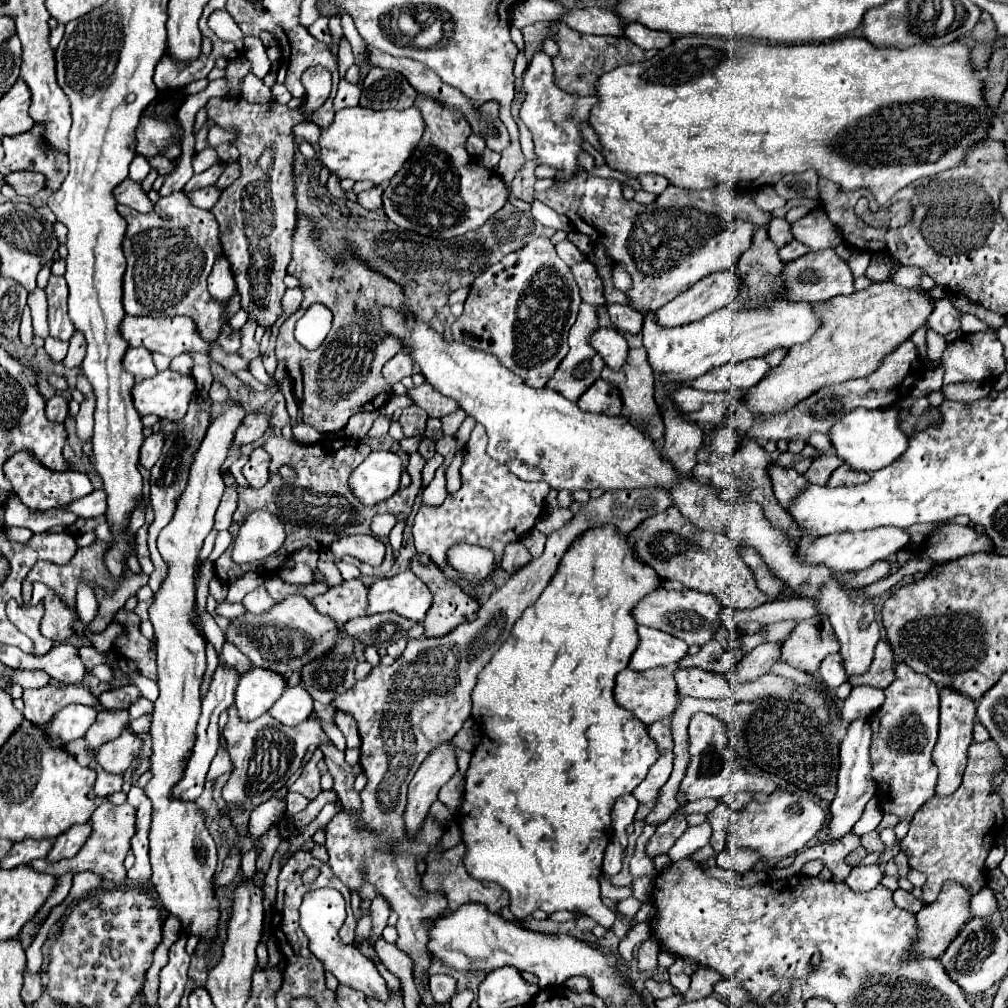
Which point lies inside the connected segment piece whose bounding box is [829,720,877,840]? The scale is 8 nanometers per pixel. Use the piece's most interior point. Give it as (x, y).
(855, 787)

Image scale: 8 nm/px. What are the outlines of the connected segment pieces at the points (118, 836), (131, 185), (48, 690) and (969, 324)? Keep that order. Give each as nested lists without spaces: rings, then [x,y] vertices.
[[[105,802],[103,806],[99,806],[93,812],[91,822],[93,822],[93,834],[89,838],[89,844],[85,844],[73,858],[63,858],[59,862],[33,860],[33,862],[29,862],[29,866],[35,872],[45,872],[45,874],[53,874],[53,876],[63,876],[67,872],[77,874],[77,872],[91,870],[91,872],[103,876],[105,880],[113,882],[115,886],[123,886],[127,882],[127,872],[125,872],[125,866],[123,866],[123,858],[129,852],[129,838],[133,836],[133,830],[135,830],[135,808],[129,806],[129,804],[117,806],[117,804]]]
[[[127,178],[127,180],[123,182],[123,186],[119,186],[113,194],[115,194],[115,198],[117,198],[119,204],[131,206],[131,208],[135,208],[137,212],[147,214],[147,212],[153,212],[153,210],[155,210],[155,204],[149,200],[147,192],[143,192],[141,184],[135,182],[135,180],[131,180],[131,178]]]
[[[48,684],[39,689],[24,689],[23,700],[25,700],[23,716],[37,724],[51,722],[51,718],[61,708],[73,702],[97,706],[97,698],[83,686],[75,686],[75,684],[61,687]]]
[[[963,314],[961,318],[961,330],[965,330],[965,334],[973,334],[973,332],[997,332],[997,328],[987,326],[983,320],[979,320],[973,314]]]

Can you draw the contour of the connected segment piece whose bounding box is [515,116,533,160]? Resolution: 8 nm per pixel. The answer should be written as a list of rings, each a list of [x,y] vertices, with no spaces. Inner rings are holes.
[[[519,116],[515,118],[515,122],[517,122],[519,132],[521,132],[521,148],[523,148],[523,154],[525,154],[527,160],[531,160],[531,158],[533,158],[533,150],[531,150],[531,134],[529,134],[527,126],[519,120]]]

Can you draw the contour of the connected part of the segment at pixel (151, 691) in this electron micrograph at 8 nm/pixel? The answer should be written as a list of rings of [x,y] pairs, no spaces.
[[[131,674],[131,682],[135,684],[135,686],[139,686],[139,690],[141,690],[141,694],[149,700],[149,702],[155,702],[157,700],[157,696],[159,696],[159,686],[157,686],[157,682],[153,682],[153,680],[149,680],[149,678],[145,678],[145,676],[135,676],[135,674]]]

